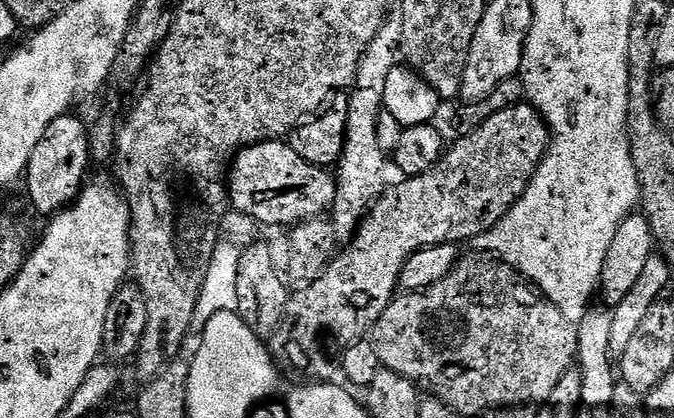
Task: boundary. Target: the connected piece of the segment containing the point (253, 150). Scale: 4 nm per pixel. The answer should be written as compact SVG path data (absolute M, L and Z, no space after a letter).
M268 140L239 149L228 170L226 188L231 207L262 226L298 226L313 221L331 207L336 196L333 175L308 163L284 140Z

